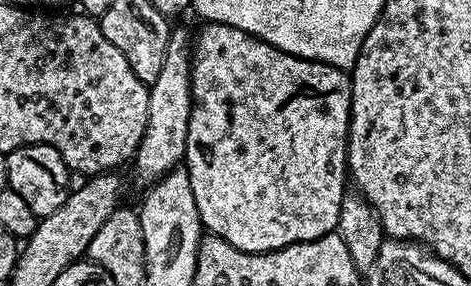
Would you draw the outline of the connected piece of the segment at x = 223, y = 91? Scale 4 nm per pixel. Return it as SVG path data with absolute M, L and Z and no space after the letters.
M205 23L202 31L193 39L193 108L191 125L187 133L184 170L191 177L191 193L195 193L195 205L199 209L201 226L208 234L218 235L223 241L235 245L240 251L278 251L292 243L306 243L330 234L339 221L339 209L347 194L347 152L349 149L349 114L351 113L352 78L342 68L310 59L300 59L291 53L283 53L262 39L256 39L243 29L235 29L222 23Z

